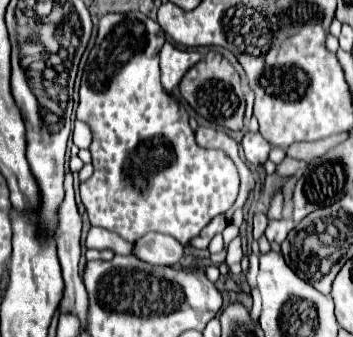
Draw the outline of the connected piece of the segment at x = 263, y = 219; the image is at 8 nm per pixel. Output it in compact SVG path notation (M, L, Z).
M255 214L253 216L253 238L259 240L263 234L265 234L265 228L267 228L267 216L265 214Z

